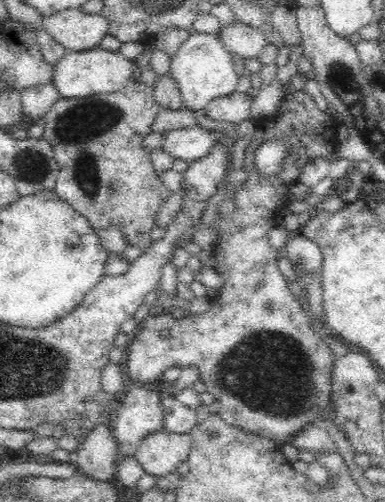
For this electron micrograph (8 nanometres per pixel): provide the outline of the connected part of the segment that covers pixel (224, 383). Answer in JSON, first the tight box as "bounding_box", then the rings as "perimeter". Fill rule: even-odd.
{"bounding_box":[122,90,339,447],"perimeter":[[[304,90],[297,91],[294,94],[287,94],[287,96],[280,101],[277,110],[271,116],[263,118],[263,120],[256,122],[255,125],[256,131],[249,143],[251,148],[247,151],[247,154],[245,154],[244,162],[244,166],[247,167],[247,169],[250,169],[249,176],[247,176],[247,180],[241,184],[239,190],[237,190],[237,194],[234,196],[235,210],[233,210],[231,214],[228,214],[228,216],[225,216],[225,218],[223,218],[223,222],[221,222],[218,227],[220,237],[219,243],[212,252],[217,263],[216,271],[224,280],[224,285],[217,292],[217,300],[215,300],[215,302],[211,304],[211,308],[209,308],[207,312],[203,312],[203,314],[187,315],[183,318],[176,318],[168,313],[159,312],[153,317],[148,316],[131,335],[130,342],[127,348],[124,349],[125,357],[122,365],[124,368],[124,374],[129,376],[129,380],[139,382],[141,385],[151,385],[154,383],[161,384],[163,373],[166,370],[169,370],[169,368],[173,368],[173,366],[194,366],[199,371],[201,382],[206,384],[206,390],[213,394],[214,400],[219,403],[220,409],[218,414],[227,423],[227,425],[234,426],[235,428],[245,432],[261,434],[275,441],[277,445],[282,447],[286,443],[291,444],[290,440],[293,437],[296,437],[301,431],[304,431],[313,423],[319,422],[323,424],[323,422],[329,421],[339,430],[332,407],[332,398],[330,397],[332,393],[332,372],[336,357],[333,354],[333,351],[329,350],[329,345],[325,343],[319,335],[319,329],[314,326],[315,320],[313,320],[313,317],[309,316],[309,314],[303,309],[303,306],[299,304],[299,298],[294,297],[291,294],[291,291],[287,289],[286,278],[281,275],[281,273],[279,273],[279,269],[277,269],[278,251],[271,246],[268,238],[269,232],[277,226],[277,216],[279,210],[281,210],[281,206],[287,206],[289,204],[290,185],[293,185],[294,182],[296,182],[297,178],[300,176],[301,170],[311,160],[327,156],[327,154],[331,154],[331,152],[338,147],[336,136],[337,125],[335,125],[333,121],[327,119],[325,112],[315,105],[313,99],[311,99],[311,95],[309,95],[309,93],[305,93]],[[275,140],[281,140],[285,143],[285,154],[287,155],[283,160],[281,171],[273,174],[272,176],[259,175],[255,165],[256,156],[253,155],[257,152],[257,149],[255,148],[257,148],[257,146],[261,146],[261,144],[265,142],[275,142]],[[163,330],[167,331],[167,336],[161,335]]]}

